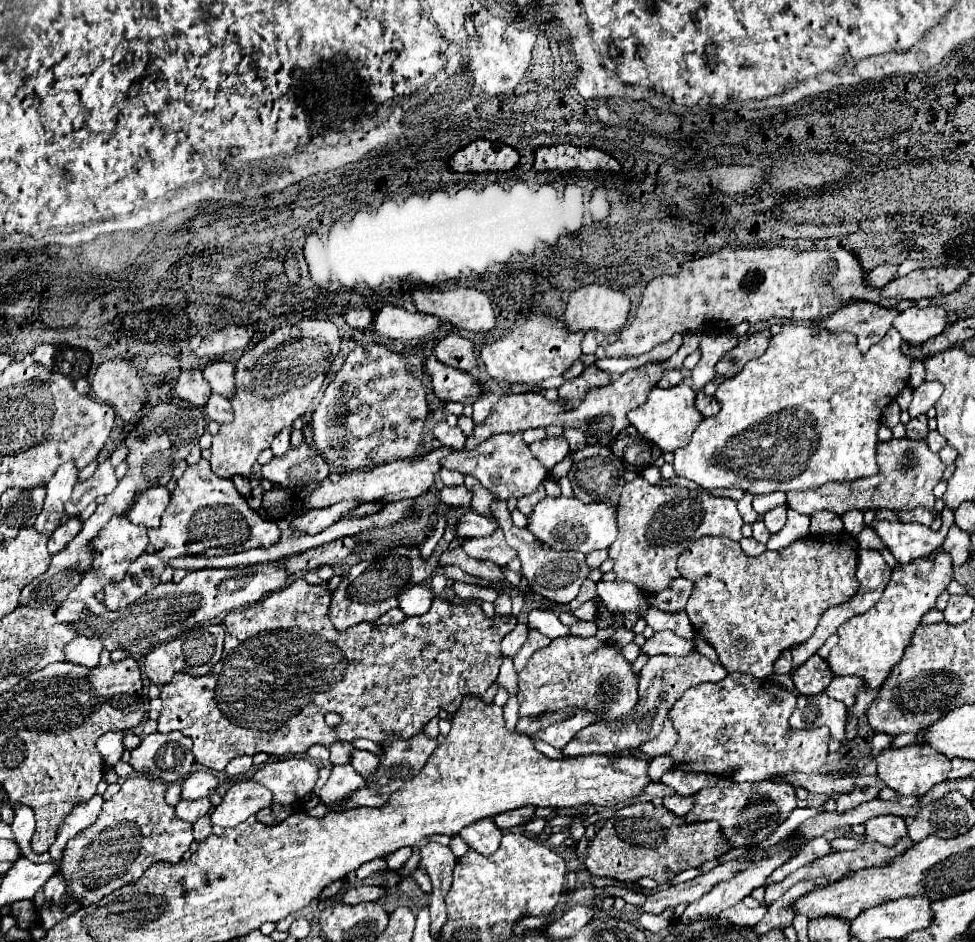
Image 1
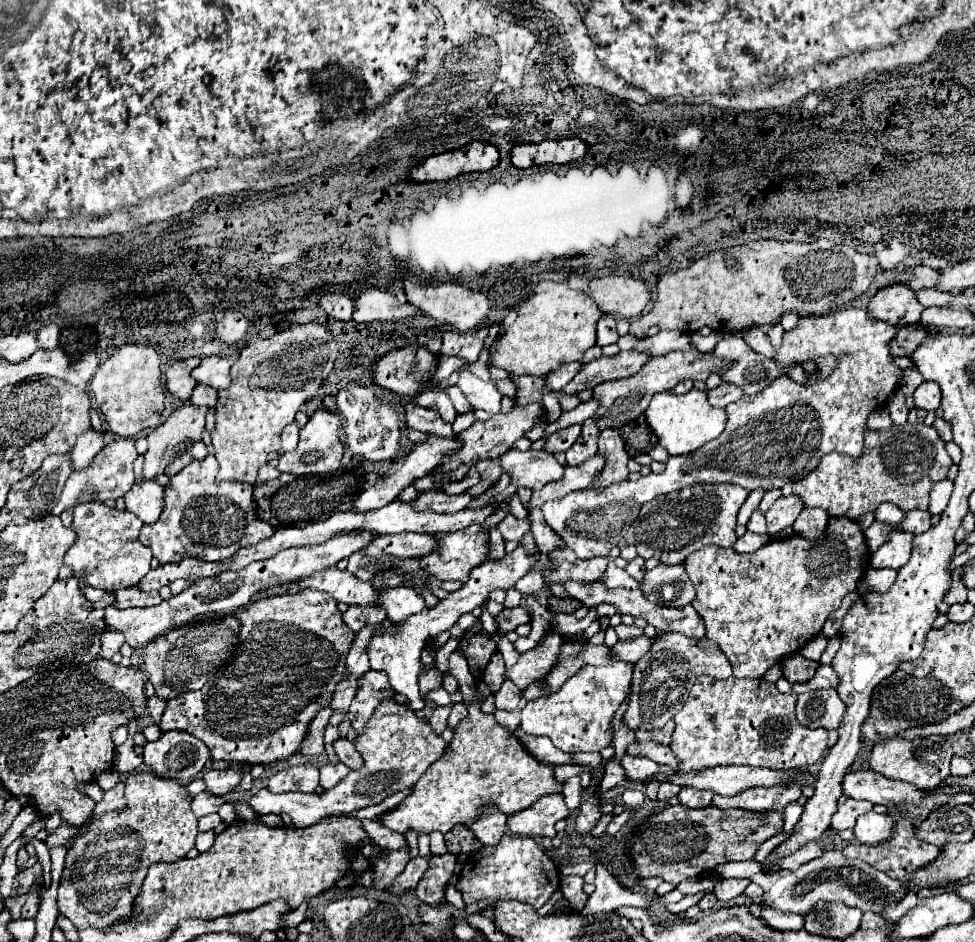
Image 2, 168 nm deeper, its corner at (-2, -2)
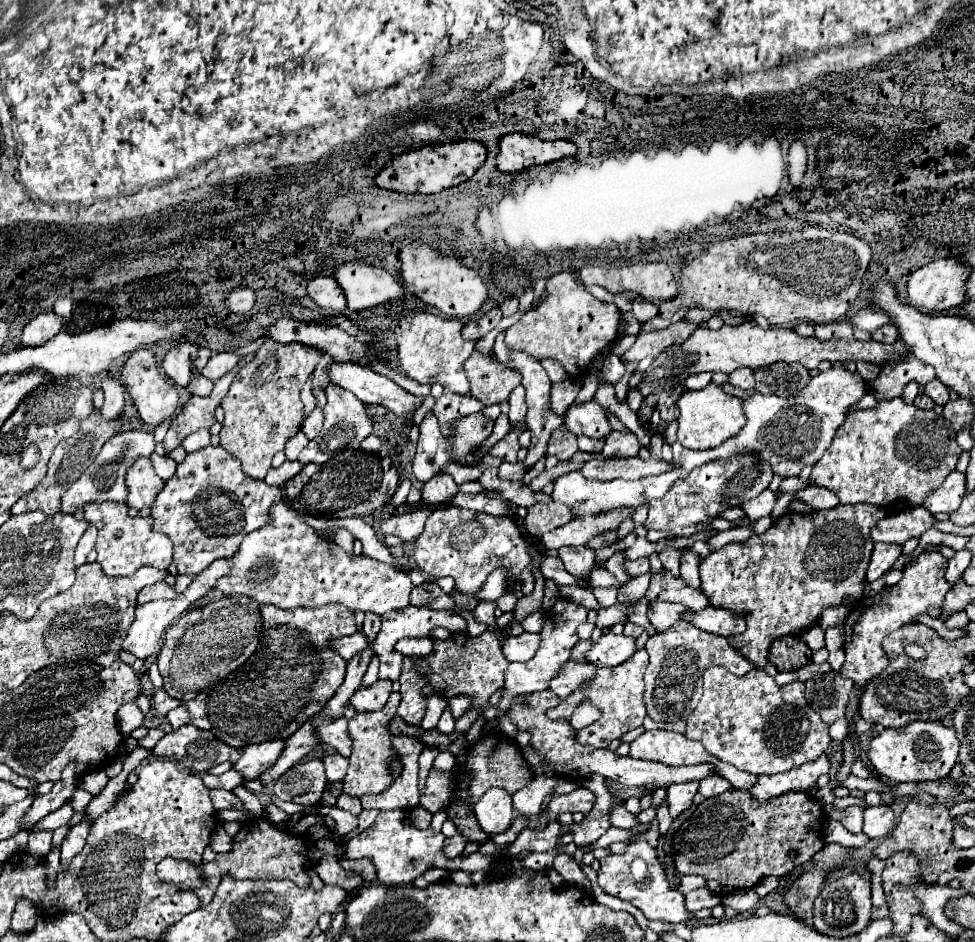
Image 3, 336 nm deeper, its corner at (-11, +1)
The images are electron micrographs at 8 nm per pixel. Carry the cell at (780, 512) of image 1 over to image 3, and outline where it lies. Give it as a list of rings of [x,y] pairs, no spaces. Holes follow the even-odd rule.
[[[806,486],[796,492],[796,498],[802,500],[804,504],[808,504],[816,512],[834,508],[838,504],[836,496],[832,496],[832,492],[828,492],[826,488],[820,488],[820,486]]]

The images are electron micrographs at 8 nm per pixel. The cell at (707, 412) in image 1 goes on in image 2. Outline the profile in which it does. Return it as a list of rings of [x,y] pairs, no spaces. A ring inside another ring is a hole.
[[[721,383],[717,389],[707,391],[709,403],[713,403],[713,407],[727,407],[731,401],[739,399],[741,395],[743,395],[743,389],[731,383]]]

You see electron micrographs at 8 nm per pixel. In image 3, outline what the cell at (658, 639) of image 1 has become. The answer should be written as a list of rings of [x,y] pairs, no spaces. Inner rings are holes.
[[[604,634],[586,654],[594,666],[618,666],[636,652],[636,640],[630,636]]]

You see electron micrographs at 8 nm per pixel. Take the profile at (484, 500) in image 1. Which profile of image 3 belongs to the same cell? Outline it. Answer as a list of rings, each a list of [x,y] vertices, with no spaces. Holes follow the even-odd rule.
[[[510,430],[510,432],[490,450],[490,454],[492,454],[494,458],[502,458],[504,462],[514,464],[514,462],[518,462],[518,458],[516,458],[518,448],[520,448],[520,444],[518,444],[518,432],[516,432],[516,430]]]

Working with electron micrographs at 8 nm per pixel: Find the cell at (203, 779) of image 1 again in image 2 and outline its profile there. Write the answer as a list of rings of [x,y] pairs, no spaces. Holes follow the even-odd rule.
[[[231,763],[227,769],[221,769],[221,771],[211,769],[211,771],[207,771],[203,775],[203,779],[207,783],[207,791],[209,793],[225,795],[225,793],[233,791],[239,785],[243,773],[247,773],[247,771],[251,771],[249,763],[235,763],[235,765]]]

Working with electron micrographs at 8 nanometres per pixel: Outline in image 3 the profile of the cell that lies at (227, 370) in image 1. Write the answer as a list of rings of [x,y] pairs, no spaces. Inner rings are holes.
[[[218,352],[218,354],[212,354],[210,362],[204,366],[204,376],[210,378],[212,382],[220,380],[224,374],[228,374],[232,368],[236,368],[236,364],[240,362],[240,356],[238,354],[232,354],[232,352]]]

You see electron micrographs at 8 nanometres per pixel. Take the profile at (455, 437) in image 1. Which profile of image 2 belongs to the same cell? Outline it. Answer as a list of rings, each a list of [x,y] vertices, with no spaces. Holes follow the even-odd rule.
[[[403,397],[399,403],[405,409],[405,425],[407,427],[423,431],[423,433],[433,433],[439,437],[451,437],[453,435],[451,423],[445,423],[437,411],[419,407],[419,405],[411,403],[409,397]]]

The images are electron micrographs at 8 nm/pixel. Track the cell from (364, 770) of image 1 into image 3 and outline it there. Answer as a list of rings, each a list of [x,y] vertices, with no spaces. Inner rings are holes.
[[[344,718],[336,720],[316,720],[316,730],[322,742],[336,748],[339,754],[349,757],[352,754],[352,738],[348,734],[348,722]]]

